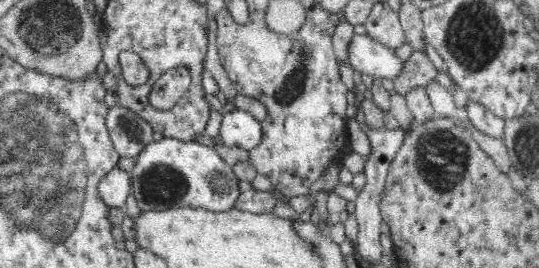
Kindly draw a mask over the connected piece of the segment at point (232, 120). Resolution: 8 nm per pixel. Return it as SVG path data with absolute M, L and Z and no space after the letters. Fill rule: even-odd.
M235 108L233 111L223 113L219 135L225 145L238 146L249 151L261 144L263 127L261 121L255 119L249 112Z

